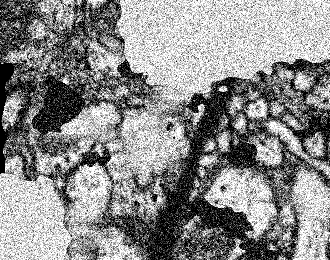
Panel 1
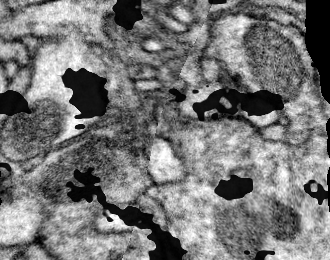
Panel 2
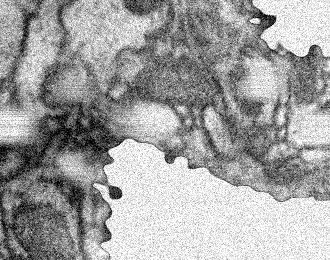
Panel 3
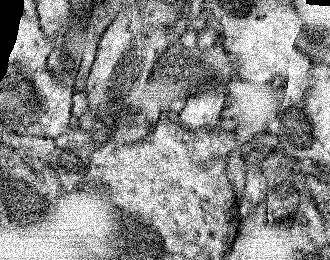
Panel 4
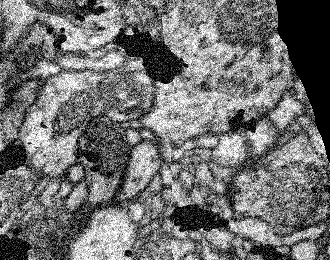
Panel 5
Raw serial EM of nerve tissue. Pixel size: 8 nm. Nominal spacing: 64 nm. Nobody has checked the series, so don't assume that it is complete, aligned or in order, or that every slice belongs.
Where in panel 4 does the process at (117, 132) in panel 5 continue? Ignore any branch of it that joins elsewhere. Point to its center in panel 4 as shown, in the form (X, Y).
(175, 72)

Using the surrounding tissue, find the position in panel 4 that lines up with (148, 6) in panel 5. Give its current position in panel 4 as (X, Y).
(43, 161)

